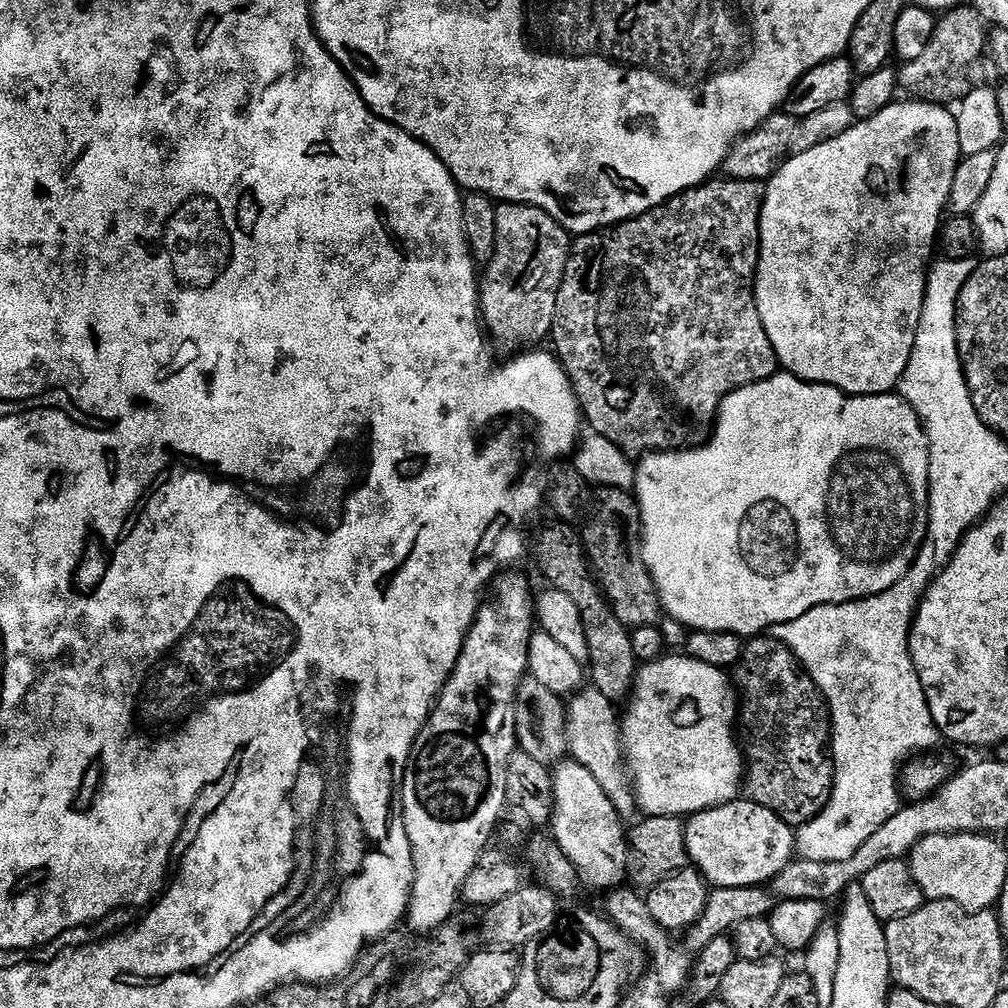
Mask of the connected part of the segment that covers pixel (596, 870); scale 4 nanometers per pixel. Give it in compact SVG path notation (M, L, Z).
M568 758L565 761L552 772L554 806L550 821L551 839L576 867L576 875L583 883L585 880L592 888L615 889L626 880L630 868L625 821L620 819L614 803L598 786L594 775L576 760Z

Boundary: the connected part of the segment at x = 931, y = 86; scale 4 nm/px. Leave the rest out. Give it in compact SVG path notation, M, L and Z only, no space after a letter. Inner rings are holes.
M962 4L959 8L943 13L938 19L934 38L925 52L907 61L899 69L899 87L909 92L909 97L925 104L954 106L971 92L974 81L970 76L974 64L987 51L987 25L975 8ZM904 68L904 69L902 69Z

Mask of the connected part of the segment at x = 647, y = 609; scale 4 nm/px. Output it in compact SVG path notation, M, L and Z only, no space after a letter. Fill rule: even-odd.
M601 487L596 493L596 501L588 512L588 525L584 528L582 545L603 597L618 622L627 629L659 625L662 619L660 594L640 548L642 520L639 515L632 516L635 508L637 511L637 501L635 504L627 491L618 488Z

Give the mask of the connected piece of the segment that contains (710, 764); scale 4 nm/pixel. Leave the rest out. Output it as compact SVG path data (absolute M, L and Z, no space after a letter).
M665 654L659 660L639 665L626 700L628 709L622 712L620 734L636 803L645 817L687 818L693 812L730 804L741 795L746 769L734 731L738 724L738 696L730 687L729 677L727 680L724 676L727 676L725 669L706 666L706 662L698 662L687 654Z

